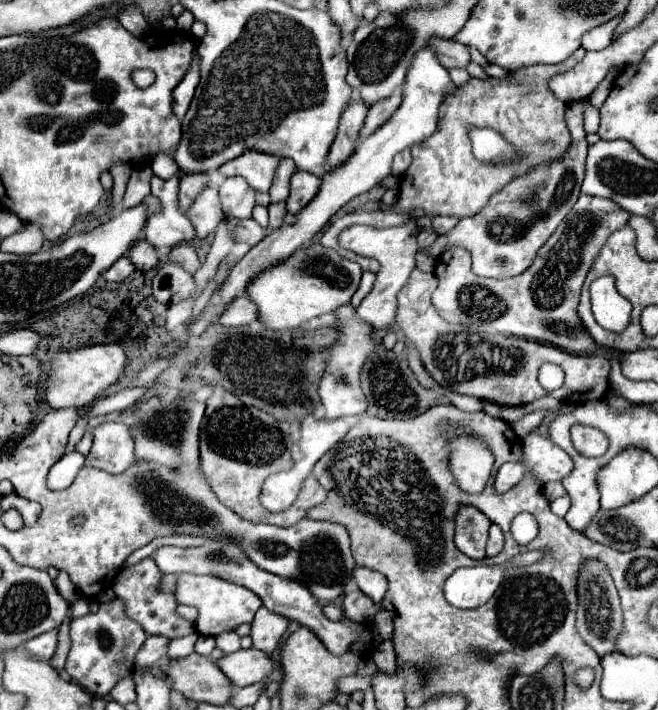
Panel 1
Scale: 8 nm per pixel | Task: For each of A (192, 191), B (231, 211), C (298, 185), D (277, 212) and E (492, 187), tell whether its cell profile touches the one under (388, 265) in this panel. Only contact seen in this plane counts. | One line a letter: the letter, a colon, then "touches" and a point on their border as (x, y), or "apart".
A: apart
B: apart
C: apart
D: apart
E: touches (373, 227)

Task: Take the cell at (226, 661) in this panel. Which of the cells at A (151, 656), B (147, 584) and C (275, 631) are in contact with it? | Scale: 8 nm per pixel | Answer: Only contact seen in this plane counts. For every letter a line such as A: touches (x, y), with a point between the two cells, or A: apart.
A: apart
B: apart
C: touches (260, 650)

